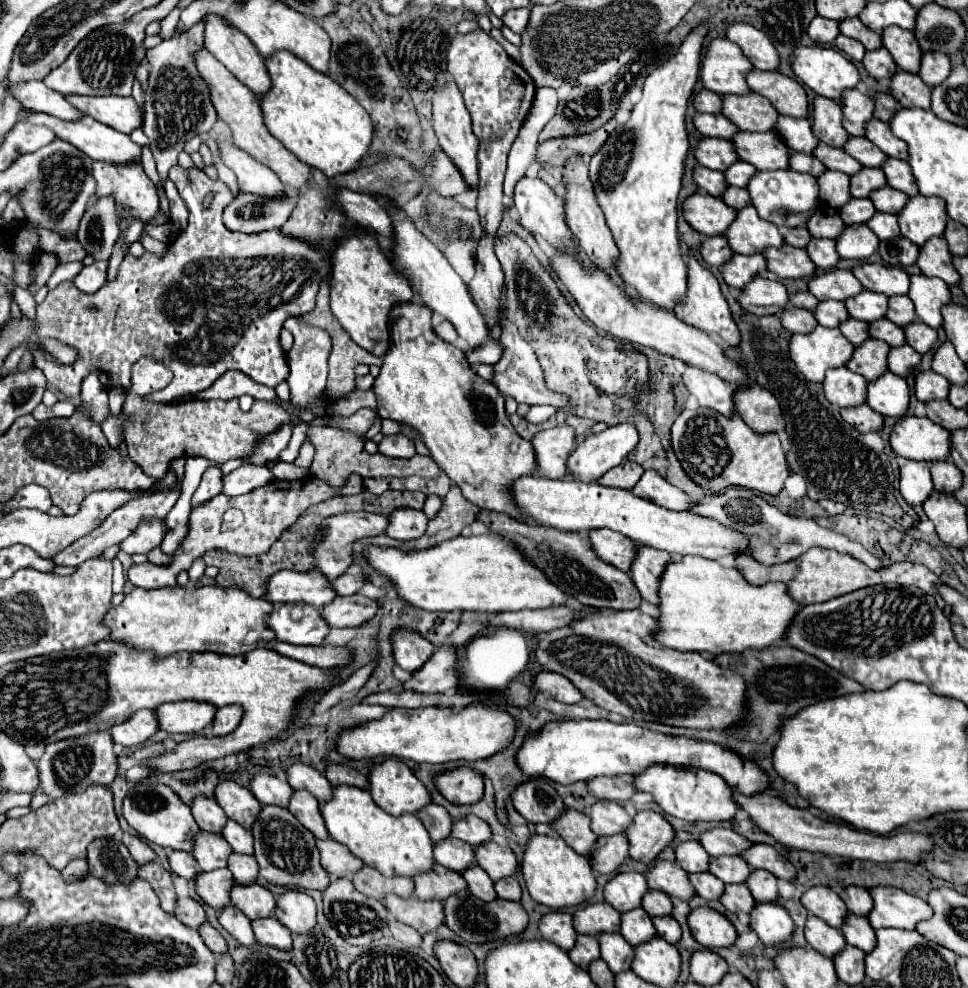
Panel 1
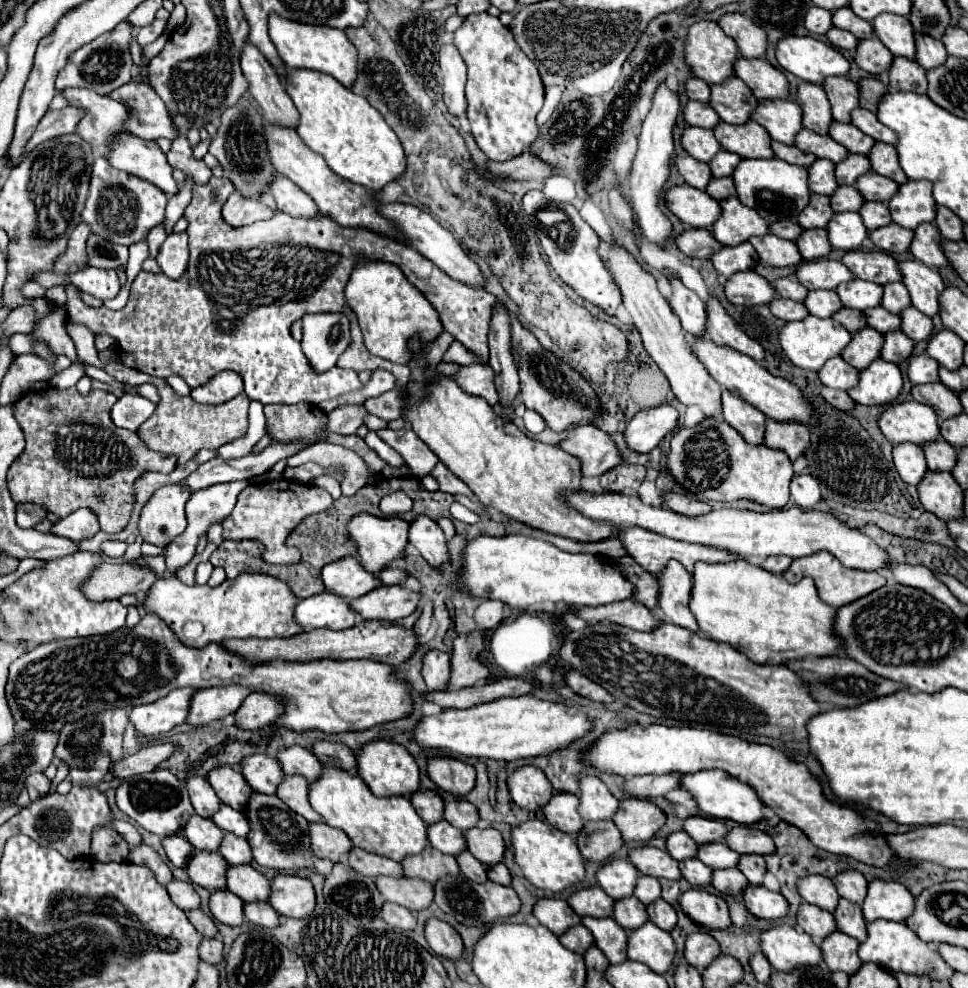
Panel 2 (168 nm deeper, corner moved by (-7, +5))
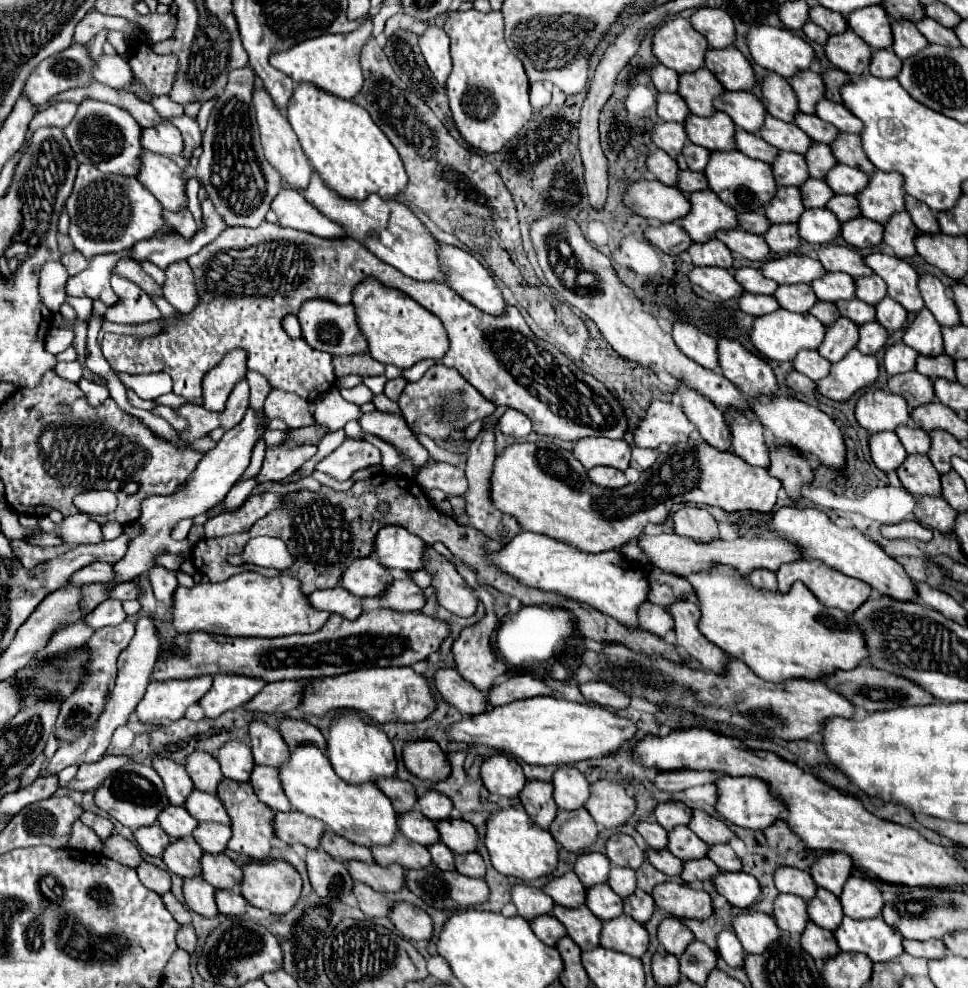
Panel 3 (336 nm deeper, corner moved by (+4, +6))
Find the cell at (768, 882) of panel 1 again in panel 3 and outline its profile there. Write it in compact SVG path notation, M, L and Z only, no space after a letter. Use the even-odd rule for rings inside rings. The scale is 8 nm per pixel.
M729 844L711 846L707 856L709 856L721 870L725 870L725 872L739 872L739 870L743 868L741 860L737 858L737 854L733 852L733 848L731 848Z

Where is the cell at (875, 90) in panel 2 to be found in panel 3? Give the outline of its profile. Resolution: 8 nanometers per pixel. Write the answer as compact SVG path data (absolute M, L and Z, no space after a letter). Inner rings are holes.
M831 68L823 74L823 80L825 80L825 96L833 102L839 102L841 100L841 94L839 94L839 88L843 84L847 84L851 78L847 76L847 72L843 70L837 70L837 68Z

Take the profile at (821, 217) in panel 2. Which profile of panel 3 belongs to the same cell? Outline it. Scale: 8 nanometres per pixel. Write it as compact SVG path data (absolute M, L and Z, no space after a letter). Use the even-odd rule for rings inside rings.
M779 186L779 192L775 196L775 200L769 204L769 208L765 208L767 218L773 224L793 224L801 218L801 214L805 212L803 206L803 198L801 198L801 190L793 188L793 186Z

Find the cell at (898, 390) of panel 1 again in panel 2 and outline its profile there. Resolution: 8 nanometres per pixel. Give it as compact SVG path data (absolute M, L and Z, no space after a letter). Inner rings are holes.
M874 359L870 367L860 371L858 385L848 389L848 395L858 405L890 405L902 389L902 373L898 365Z

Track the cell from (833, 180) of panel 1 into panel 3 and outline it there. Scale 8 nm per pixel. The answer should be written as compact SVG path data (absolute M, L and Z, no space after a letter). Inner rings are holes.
M781 152L773 162L775 180L781 186L803 186L809 180L809 170L803 154Z

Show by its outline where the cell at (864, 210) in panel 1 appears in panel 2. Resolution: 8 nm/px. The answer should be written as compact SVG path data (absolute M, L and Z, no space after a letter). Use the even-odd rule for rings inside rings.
M842 185L830 195L830 205L836 213L840 213L840 211L858 211L862 207L862 203L864 203L864 199L862 199L862 195L858 193L856 187Z

